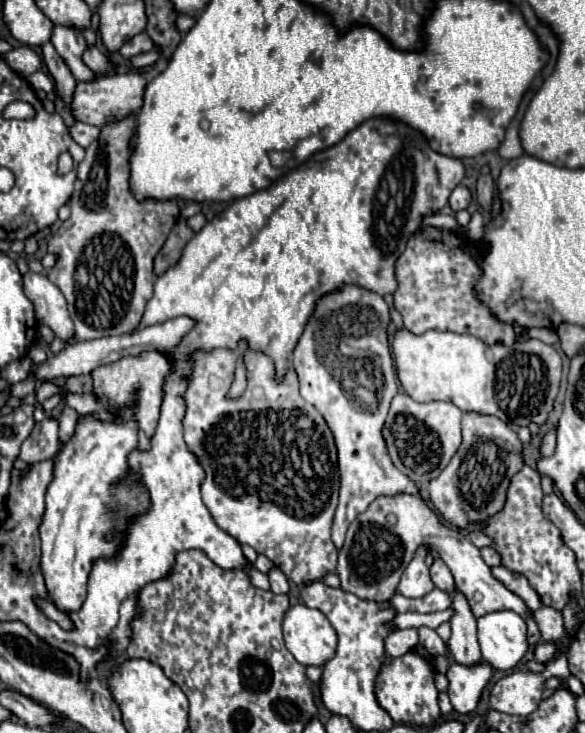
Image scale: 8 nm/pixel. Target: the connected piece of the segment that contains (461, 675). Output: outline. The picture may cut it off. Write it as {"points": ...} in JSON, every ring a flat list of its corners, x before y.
{"points":[[452,658,450,662,452,662,448,670,450,702,458,714,470,714,476,710,482,690,492,678,492,670,486,662,480,662,480,666,470,666,470,668,458,666]]}

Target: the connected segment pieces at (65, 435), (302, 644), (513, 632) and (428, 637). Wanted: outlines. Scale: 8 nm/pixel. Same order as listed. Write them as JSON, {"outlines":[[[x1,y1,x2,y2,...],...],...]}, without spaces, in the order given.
{"outlines":[[[64,408,58,416,58,424,60,424,60,444,66,444,74,432,76,432,76,424,78,424,78,412,72,410,72,408]],[[296,604,286,612,282,628,286,648,300,664,322,668,334,658,338,636,322,612]],[[500,610,478,618,478,642,482,658,496,670,510,670,528,652,526,622,510,610]],[[420,626,420,628,418,628,418,634,420,634,420,644,422,644,432,656,438,656,438,654,446,652,446,642,436,634,436,630,426,628,426,626]]]}

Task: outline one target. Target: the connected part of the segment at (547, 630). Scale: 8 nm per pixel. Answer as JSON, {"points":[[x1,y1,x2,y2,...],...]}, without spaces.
{"points":[[542,606,538,612,532,614,534,620,538,622,540,634,544,642,558,642,566,636,566,628,564,628,564,618,558,610]]}

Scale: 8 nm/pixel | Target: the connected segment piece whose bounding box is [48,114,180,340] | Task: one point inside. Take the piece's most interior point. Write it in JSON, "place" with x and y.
{"place":[104,251]}

